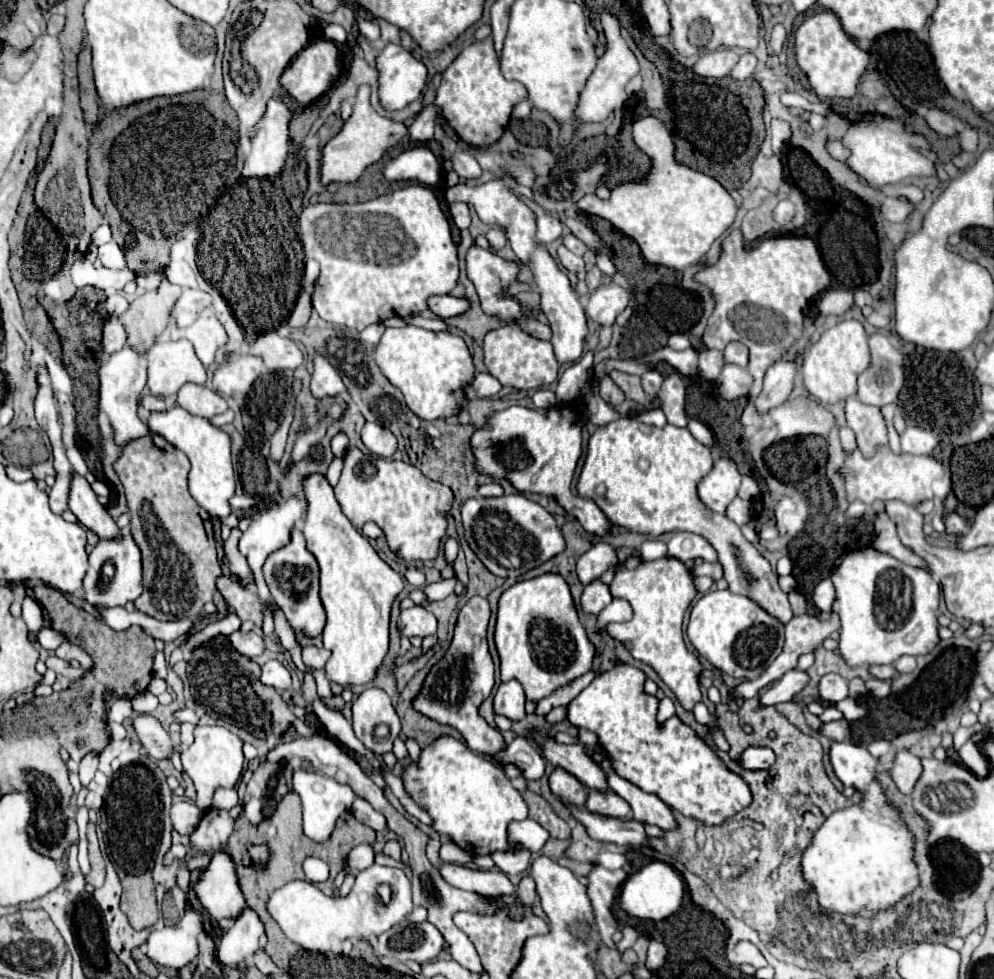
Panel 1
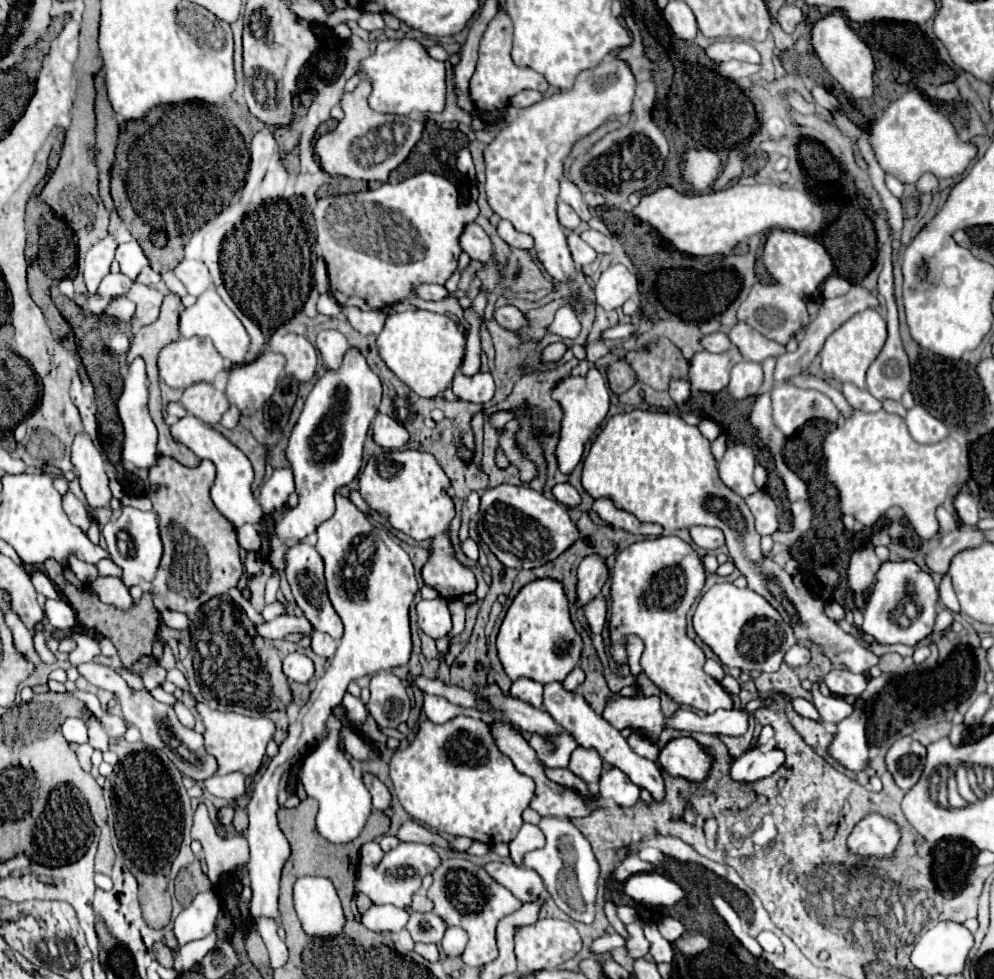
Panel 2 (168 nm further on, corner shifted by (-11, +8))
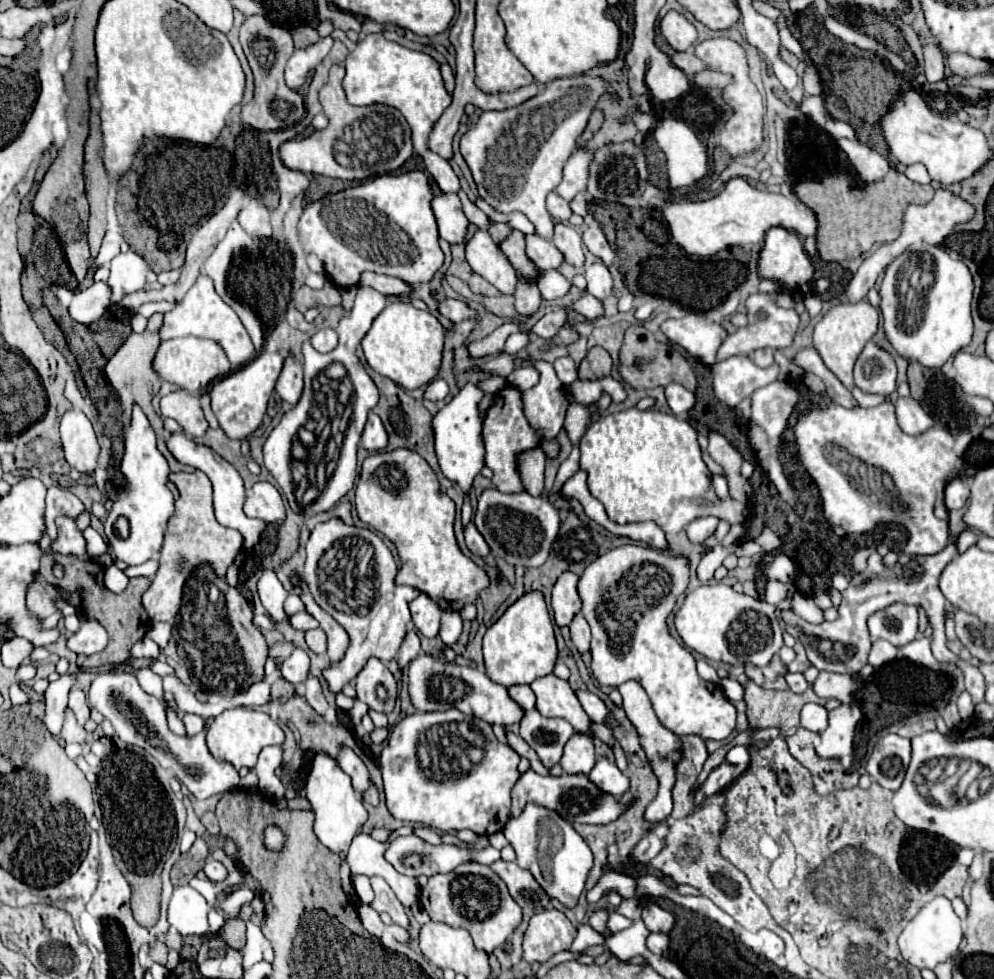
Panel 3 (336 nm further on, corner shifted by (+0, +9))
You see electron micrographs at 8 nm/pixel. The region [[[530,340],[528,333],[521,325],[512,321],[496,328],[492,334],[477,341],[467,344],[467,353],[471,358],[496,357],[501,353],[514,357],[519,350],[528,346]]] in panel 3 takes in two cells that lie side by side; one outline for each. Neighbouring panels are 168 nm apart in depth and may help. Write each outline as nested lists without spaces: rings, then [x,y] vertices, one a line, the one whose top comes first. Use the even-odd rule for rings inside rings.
[[[512,321],[496,328],[492,334],[477,341],[467,344],[467,353],[471,358],[481,359],[483,357],[496,357],[504,353],[505,341],[511,334],[522,330],[522,326]]]
[[[523,329],[514,332],[505,341],[504,353],[514,357],[519,350],[528,346],[530,340],[528,339],[528,333]]]

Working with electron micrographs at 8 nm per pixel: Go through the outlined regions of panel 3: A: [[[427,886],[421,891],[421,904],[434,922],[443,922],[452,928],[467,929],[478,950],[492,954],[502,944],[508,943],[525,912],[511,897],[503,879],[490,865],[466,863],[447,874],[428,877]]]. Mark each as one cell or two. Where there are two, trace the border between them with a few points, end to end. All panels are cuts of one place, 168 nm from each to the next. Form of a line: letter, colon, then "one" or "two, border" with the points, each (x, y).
A: one

